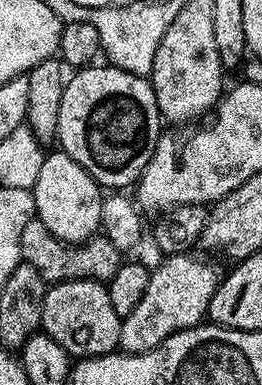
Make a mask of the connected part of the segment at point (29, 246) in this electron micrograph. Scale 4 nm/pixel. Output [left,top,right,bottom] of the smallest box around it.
[20,218,122,286]

